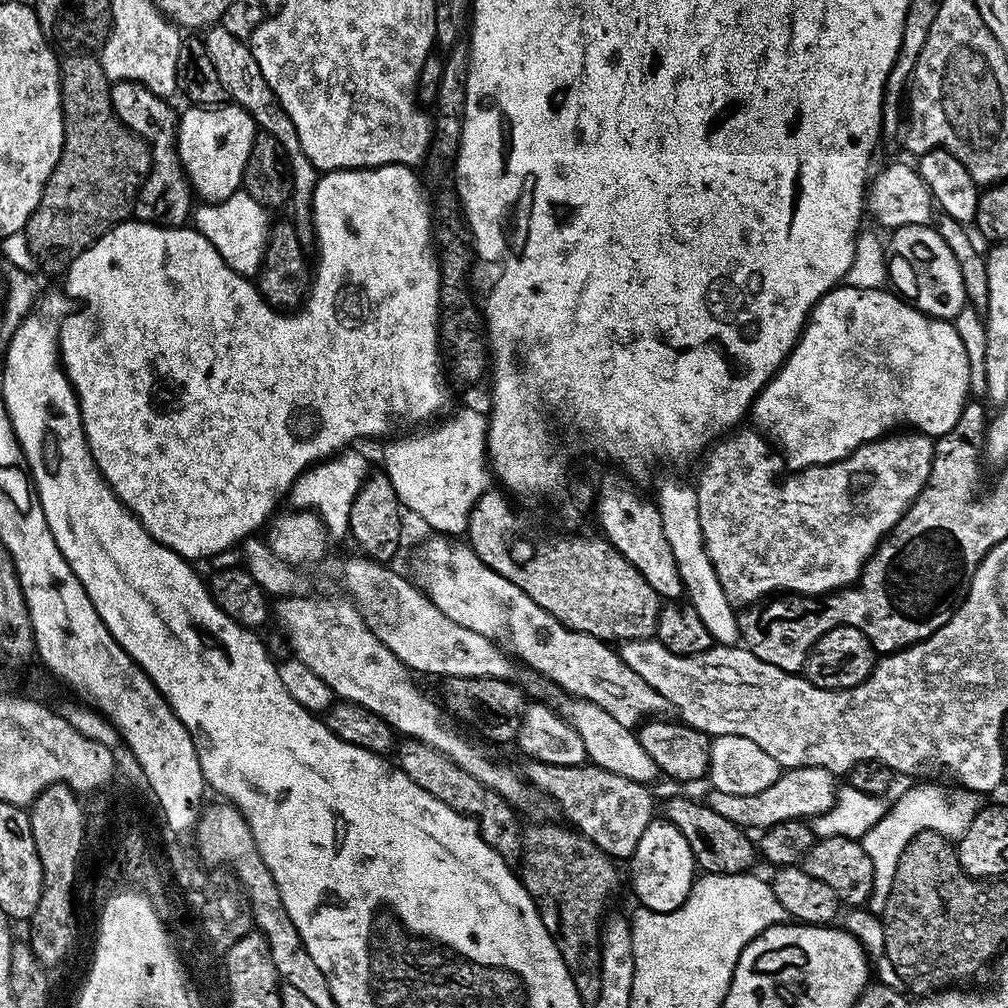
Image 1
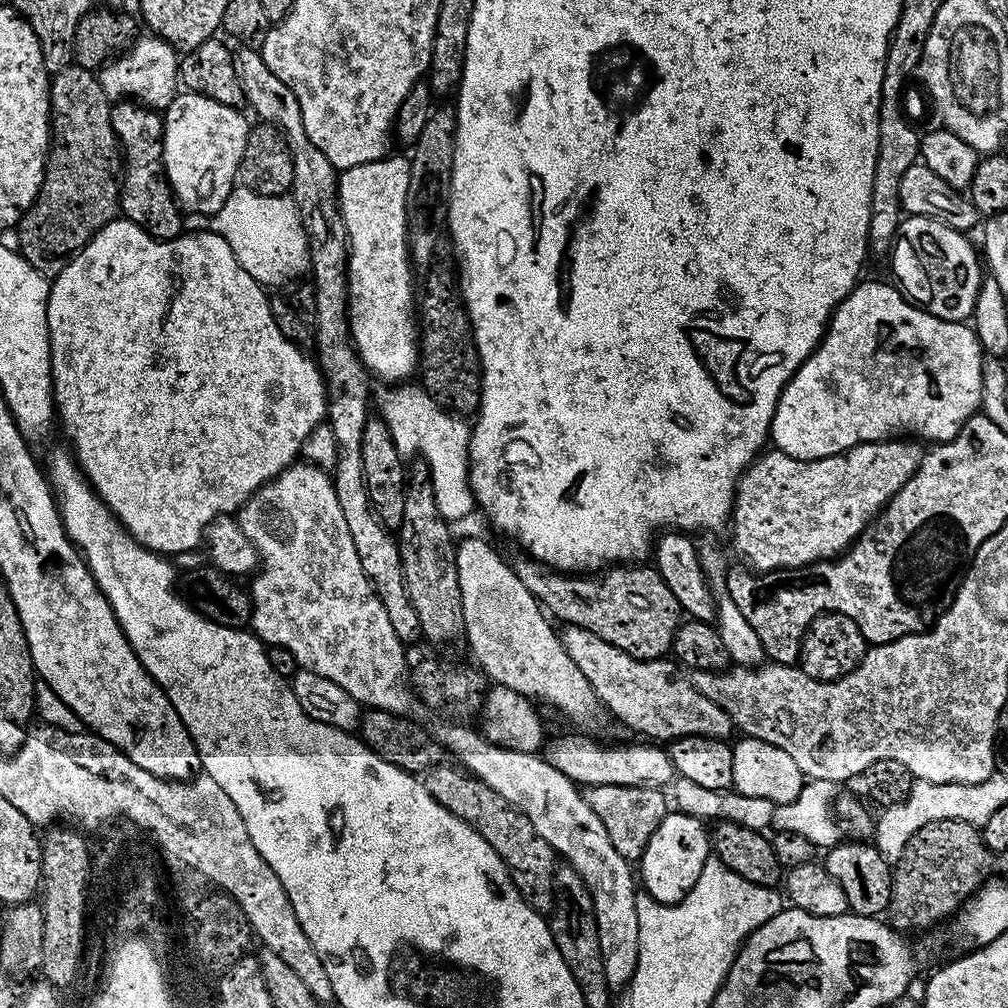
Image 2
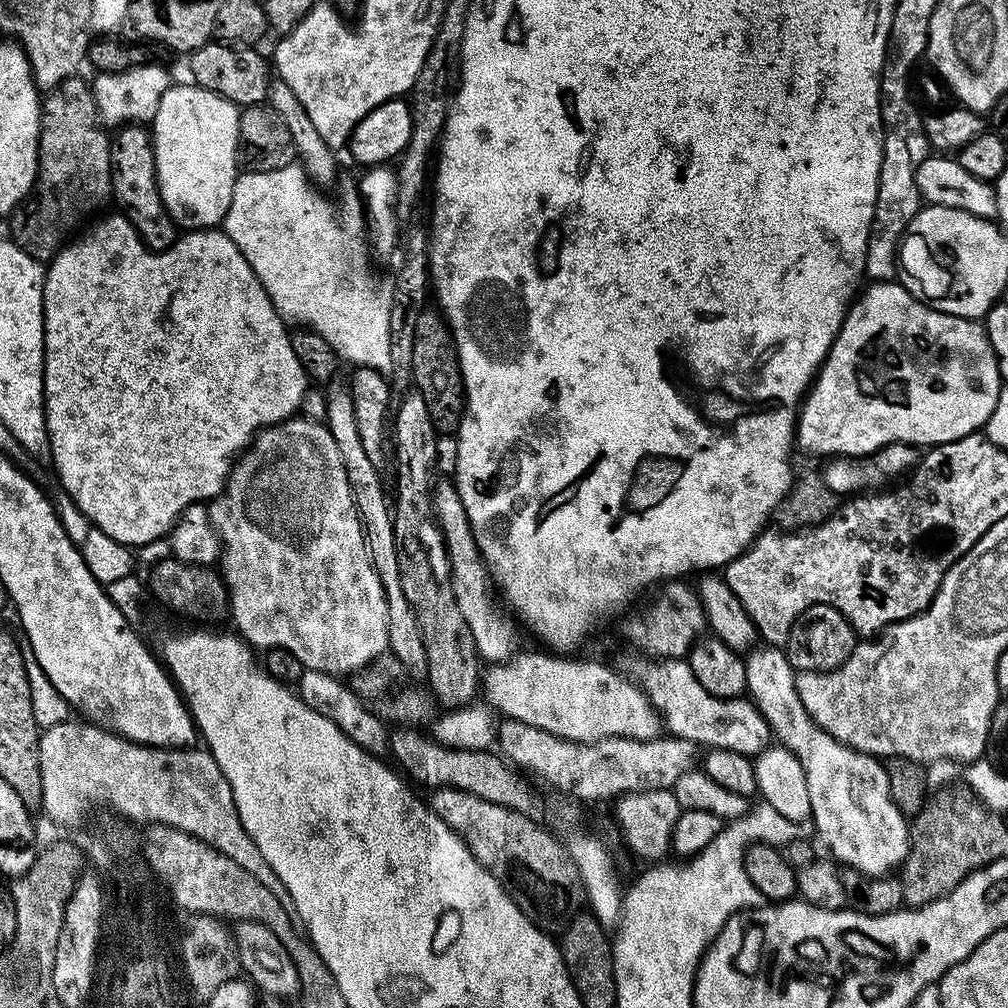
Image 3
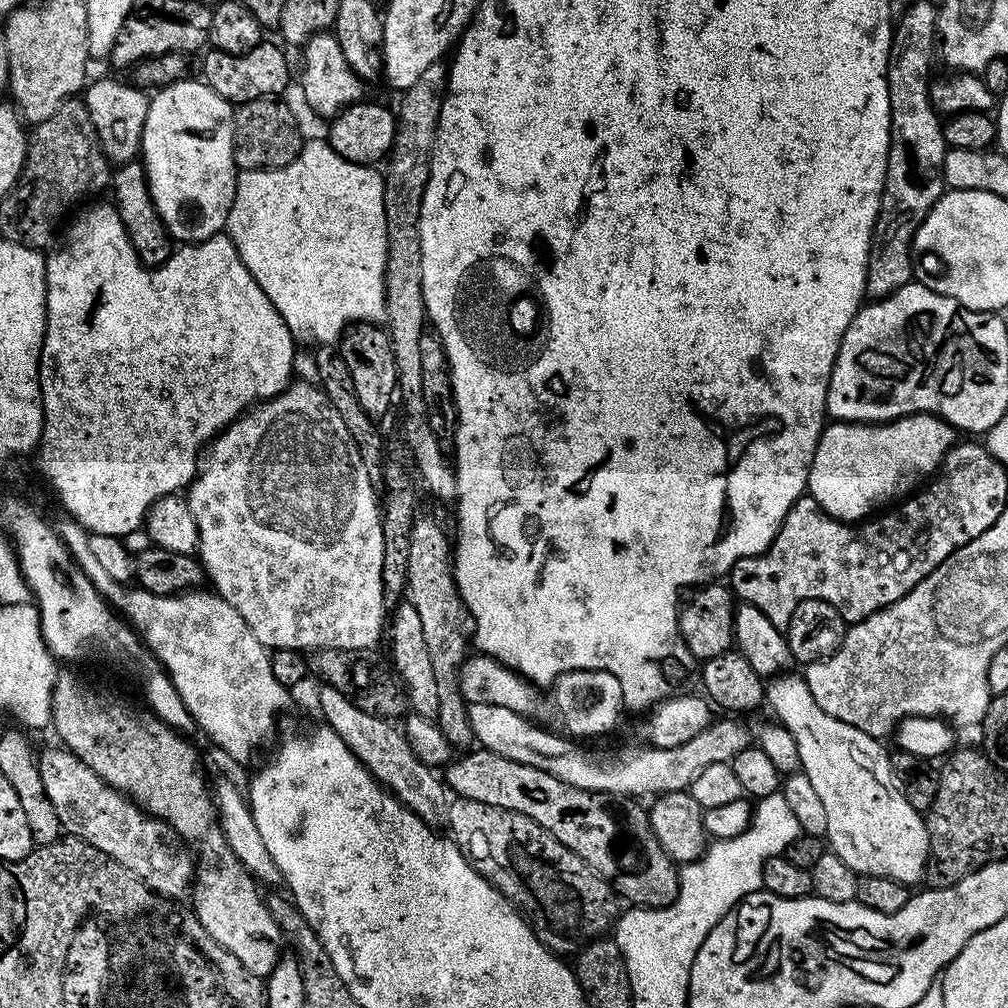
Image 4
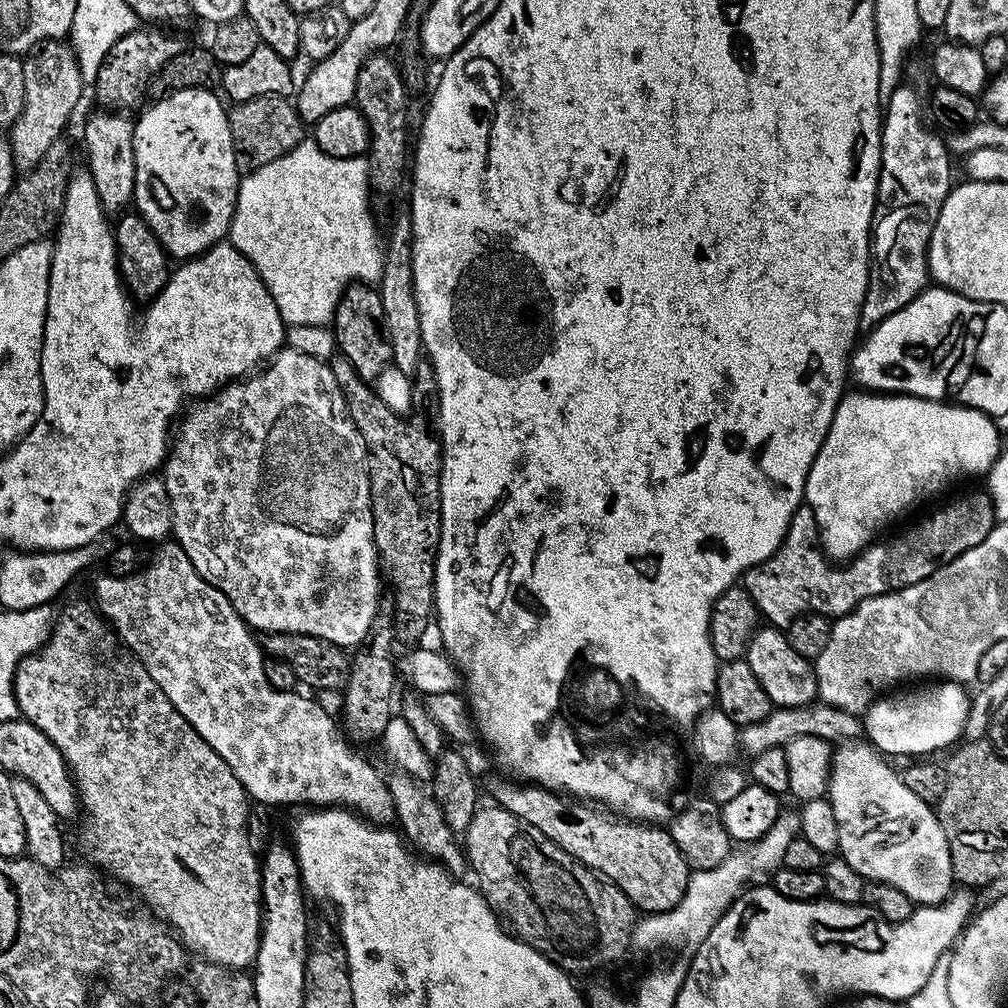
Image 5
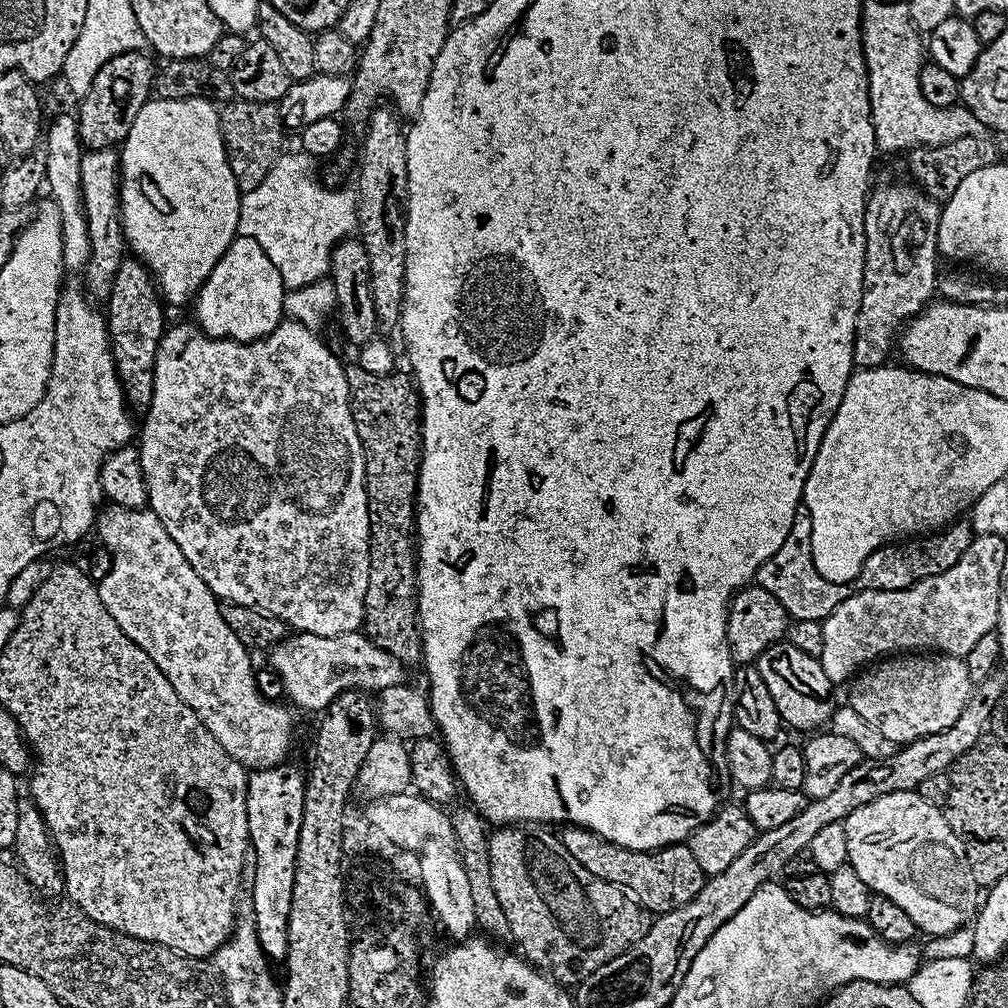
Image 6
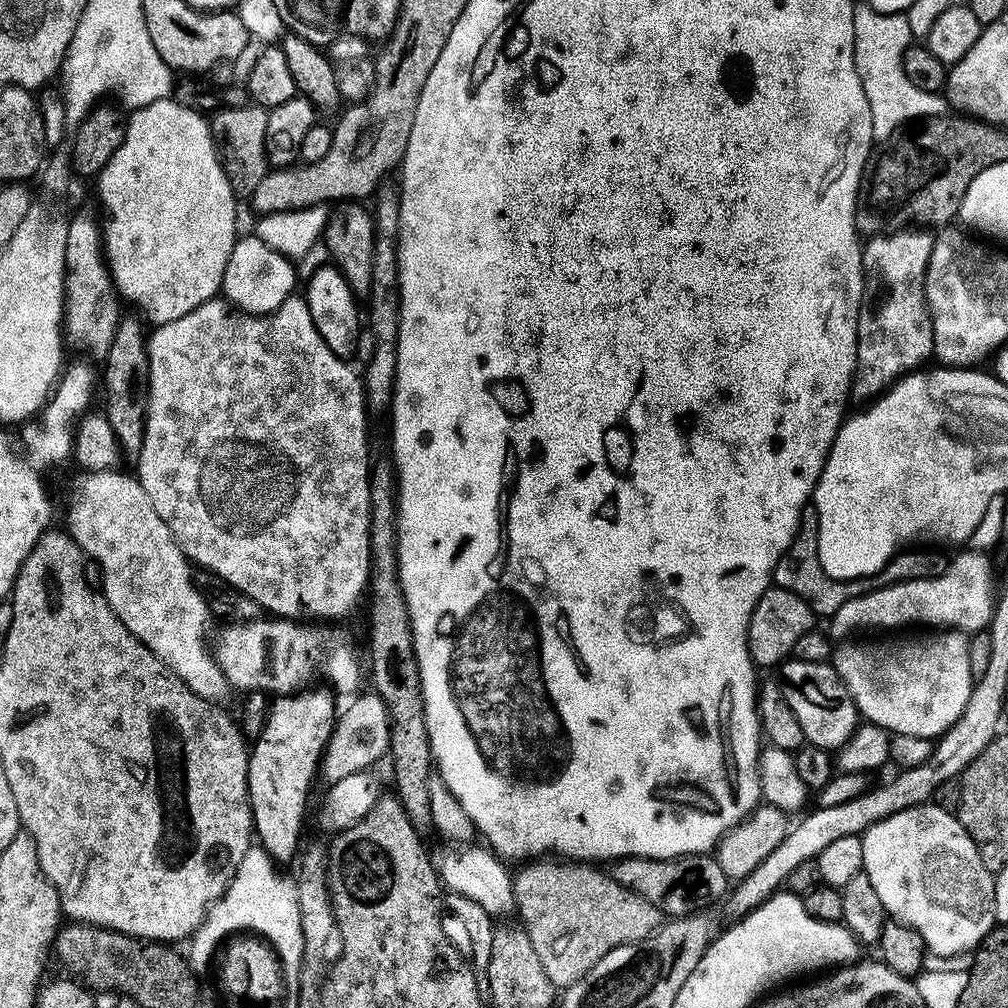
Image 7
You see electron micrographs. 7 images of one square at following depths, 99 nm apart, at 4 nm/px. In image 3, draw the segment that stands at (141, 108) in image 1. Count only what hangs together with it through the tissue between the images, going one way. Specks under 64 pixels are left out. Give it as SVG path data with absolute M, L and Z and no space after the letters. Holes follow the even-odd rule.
M125 124L119 129L117 136L110 140L110 170L112 171L111 203L117 204L119 215L130 221L132 229L140 235L140 240L151 252L165 252L170 246L174 246L178 239L178 225L172 221L166 206L162 202L162 194L158 186L158 174L156 173L156 155L152 145L151 131L142 124Z

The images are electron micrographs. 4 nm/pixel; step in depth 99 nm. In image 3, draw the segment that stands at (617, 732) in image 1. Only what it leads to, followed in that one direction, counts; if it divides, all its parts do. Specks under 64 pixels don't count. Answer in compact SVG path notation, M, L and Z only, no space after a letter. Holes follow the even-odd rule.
M451 481L435 483L432 510L440 532L443 534L444 545L447 547L455 602L474 636L481 659L490 664L503 663L511 659L517 651L517 625L515 619L499 604L498 600L496 602L493 594L489 592L492 590L492 580L477 548L473 531L470 530L469 519L466 517L466 510L462 506L461 496L456 490L455 483Z

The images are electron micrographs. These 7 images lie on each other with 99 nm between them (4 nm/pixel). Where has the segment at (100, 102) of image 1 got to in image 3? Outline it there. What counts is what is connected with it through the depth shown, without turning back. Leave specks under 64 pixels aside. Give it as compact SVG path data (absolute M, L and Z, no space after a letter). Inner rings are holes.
M79 75L71 76L66 78L56 88L51 89L43 97L42 100L42 111L40 113L40 141L38 142L38 166L36 167L36 181L32 183L32 191L16 205L10 216L7 217L6 223L8 231L10 233L10 239L26 254L30 254L36 260L41 262L51 261L52 257L60 251L62 245L65 243L67 234L71 228L76 228L80 223L83 222L87 216L92 216L100 207L105 203L109 203L112 194L112 171L110 170L110 136L106 131L105 125L102 123L100 118L100 111L98 106L94 102L94 94L92 93L92 85L87 79L80 80Z

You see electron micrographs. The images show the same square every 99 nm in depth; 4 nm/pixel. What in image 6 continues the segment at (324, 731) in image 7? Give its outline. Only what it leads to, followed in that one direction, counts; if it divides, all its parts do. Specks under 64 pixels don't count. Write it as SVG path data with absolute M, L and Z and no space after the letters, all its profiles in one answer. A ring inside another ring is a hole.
M285 762L275 768L256 770L248 777L246 814L248 815L248 839L251 851L256 856L256 873L252 876L252 910L256 914L255 937L260 941L263 955L273 961L283 961L288 955L288 915L294 898L294 870L298 862L298 833L302 830L304 809L305 773L291 768Z

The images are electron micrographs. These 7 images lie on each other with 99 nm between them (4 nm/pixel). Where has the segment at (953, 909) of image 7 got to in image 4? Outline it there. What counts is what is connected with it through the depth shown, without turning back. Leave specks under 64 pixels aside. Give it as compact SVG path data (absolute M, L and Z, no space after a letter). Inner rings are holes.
M781 674L771 681L766 688L766 704L772 707L772 712L777 721L783 724L785 730L792 735L794 742L798 746L798 758L800 759L800 768L802 775L810 778L810 786L814 786L814 790L818 794L819 801L822 802L823 809L826 810L826 844L834 854L838 854L838 858L842 858L842 862L846 862L846 866L850 866L856 873L862 876L885 876L886 878L894 878L898 882L909 886L915 886L919 880L925 879L928 871L928 826L925 817L921 813L914 810L914 806L910 806L910 802L906 802L906 798L900 792L900 785L896 783L896 779L892 777L892 761L890 759L889 749L884 749L879 739L870 734L866 734L862 730L858 730L858 726L850 726L846 722L842 722L838 718L834 718L830 714L826 714L826 710L822 710L814 702L814 694L810 694L808 683L805 682L803 675Z

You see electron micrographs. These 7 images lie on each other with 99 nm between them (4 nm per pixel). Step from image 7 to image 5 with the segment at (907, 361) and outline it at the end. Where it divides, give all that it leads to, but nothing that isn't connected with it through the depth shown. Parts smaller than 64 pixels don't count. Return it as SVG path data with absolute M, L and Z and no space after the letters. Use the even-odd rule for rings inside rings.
M901 82L887 96L882 112L878 211L870 237L868 289L860 307L861 325L868 330L909 304L930 284L928 243L938 214L954 187L954 179L948 145L939 131L928 129L927 123L925 97L923 100L908 82Z

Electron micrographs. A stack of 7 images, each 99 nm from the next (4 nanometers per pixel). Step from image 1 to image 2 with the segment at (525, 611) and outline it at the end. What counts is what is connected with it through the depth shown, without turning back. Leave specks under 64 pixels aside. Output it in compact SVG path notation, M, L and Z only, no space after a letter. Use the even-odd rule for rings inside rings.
M575 626L565 627L562 639L566 653L585 674L599 703L605 709L608 707L626 727L641 732L644 735L641 737L652 742L671 742L683 736L728 738L734 732L732 719L726 710L703 696L691 679L675 676L663 659L636 660L618 650L618 646L602 642L602 638L590 634L590 630Z

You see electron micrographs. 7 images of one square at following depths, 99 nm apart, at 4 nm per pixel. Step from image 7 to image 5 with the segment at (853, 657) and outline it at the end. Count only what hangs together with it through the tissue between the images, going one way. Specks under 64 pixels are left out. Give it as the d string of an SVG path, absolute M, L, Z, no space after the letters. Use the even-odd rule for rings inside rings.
M953 680L925 684L928 684L925 688L912 686L909 692L896 690L881 695L863 713L862 732L865 737L868 735L867 743L885 757L924 758L936 754L932 752L939 748L951 749L963 737L970 703L969 693L964 693L967 692L965 685L956 684Z

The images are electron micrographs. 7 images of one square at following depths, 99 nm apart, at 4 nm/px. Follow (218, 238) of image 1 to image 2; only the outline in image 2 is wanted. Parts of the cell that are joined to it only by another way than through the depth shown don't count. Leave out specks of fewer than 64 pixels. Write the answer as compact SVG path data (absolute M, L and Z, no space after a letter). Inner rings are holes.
M243 186L233 187L210 223L211 231L230 242L242 270L262 286L284 284L309 271L308 238L291 195L267 196Z

